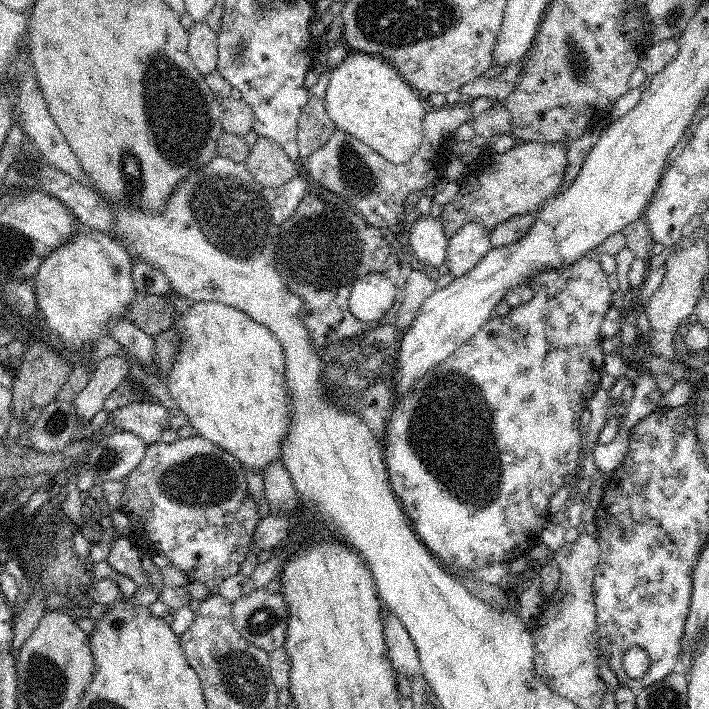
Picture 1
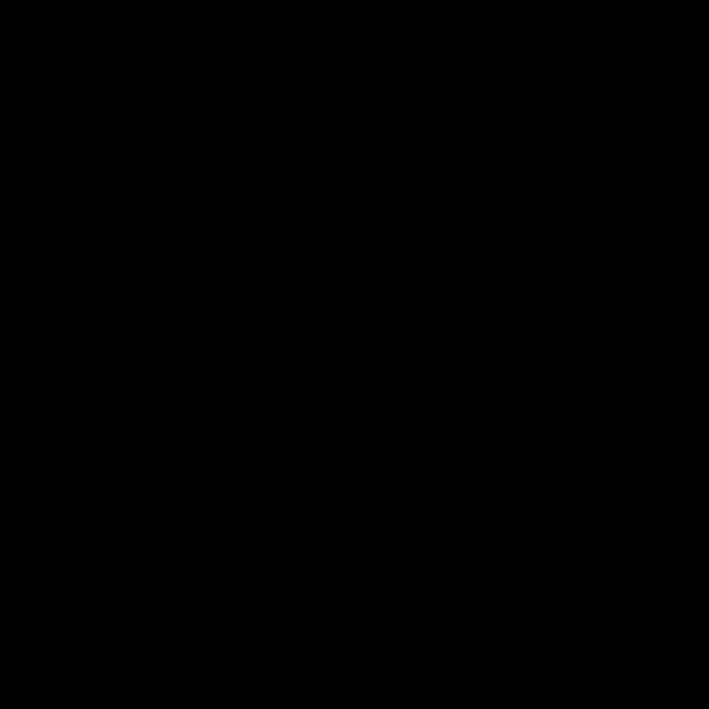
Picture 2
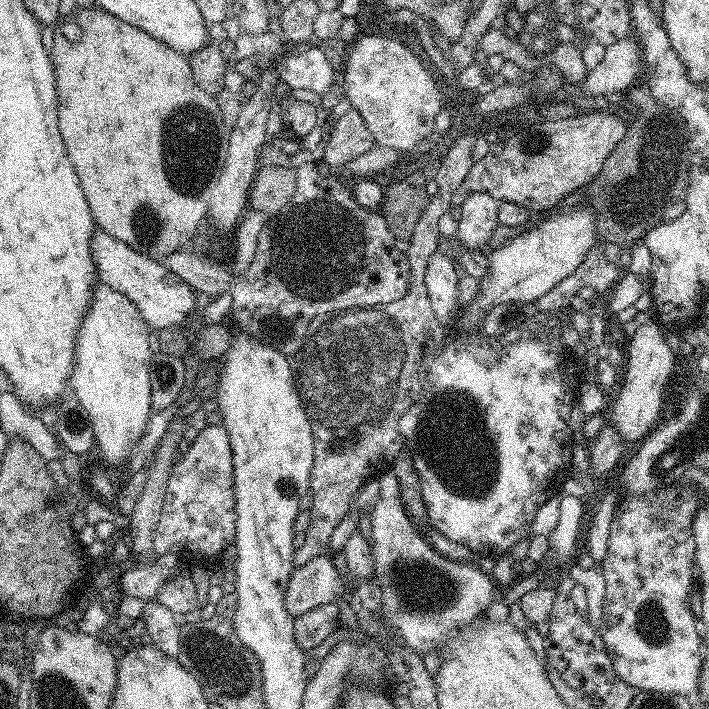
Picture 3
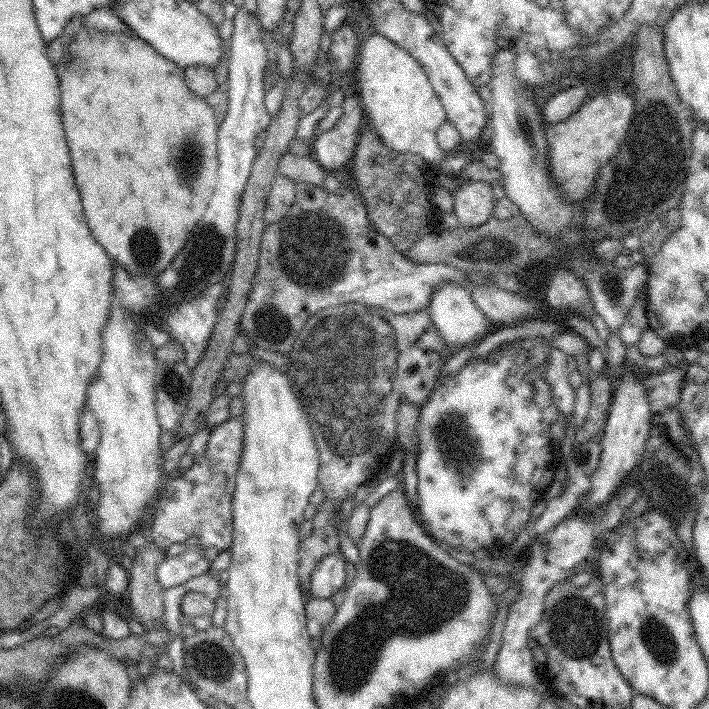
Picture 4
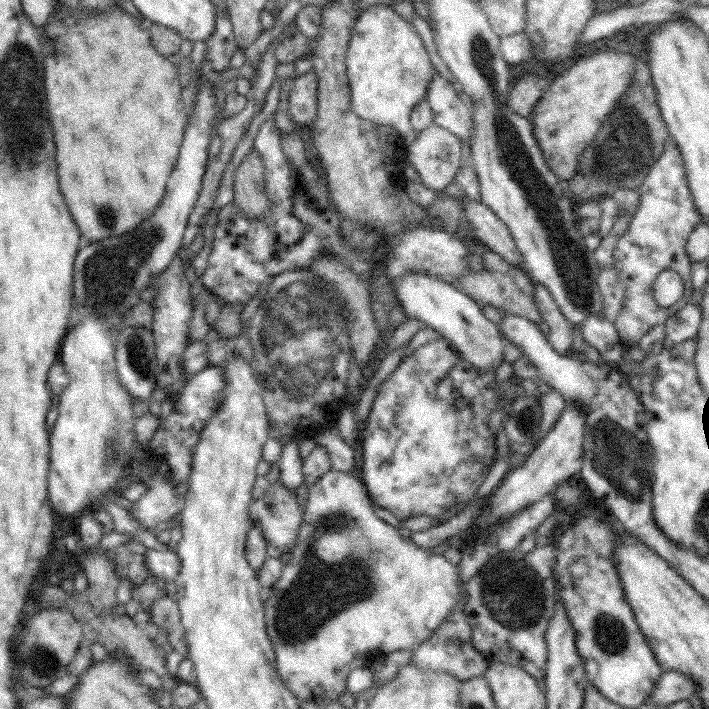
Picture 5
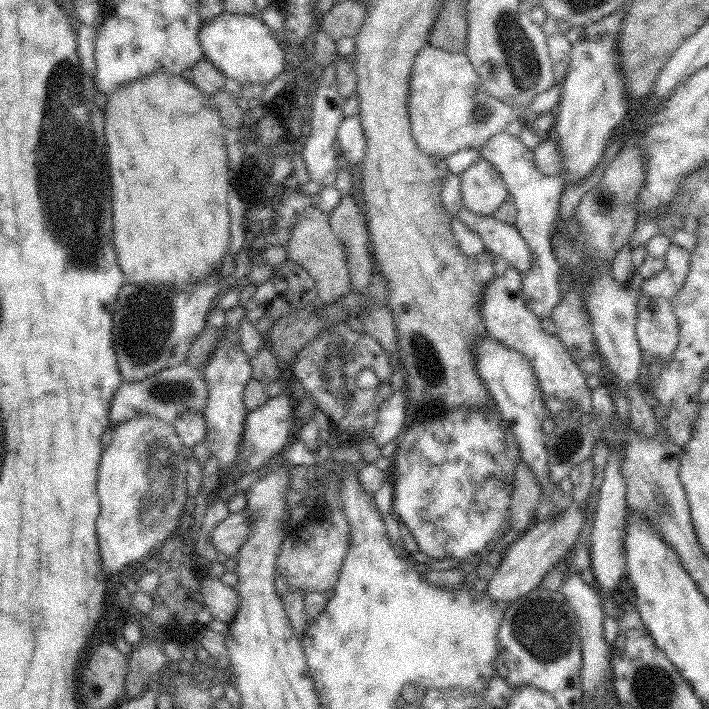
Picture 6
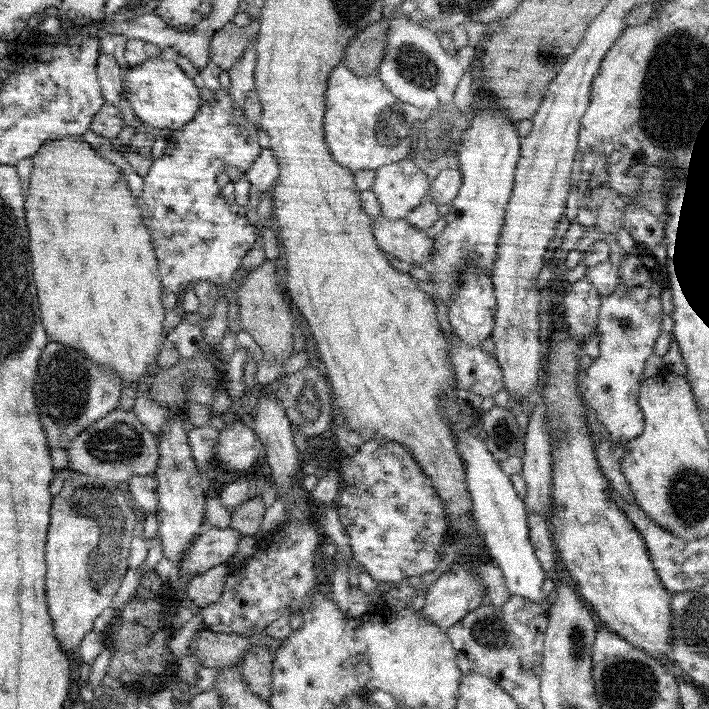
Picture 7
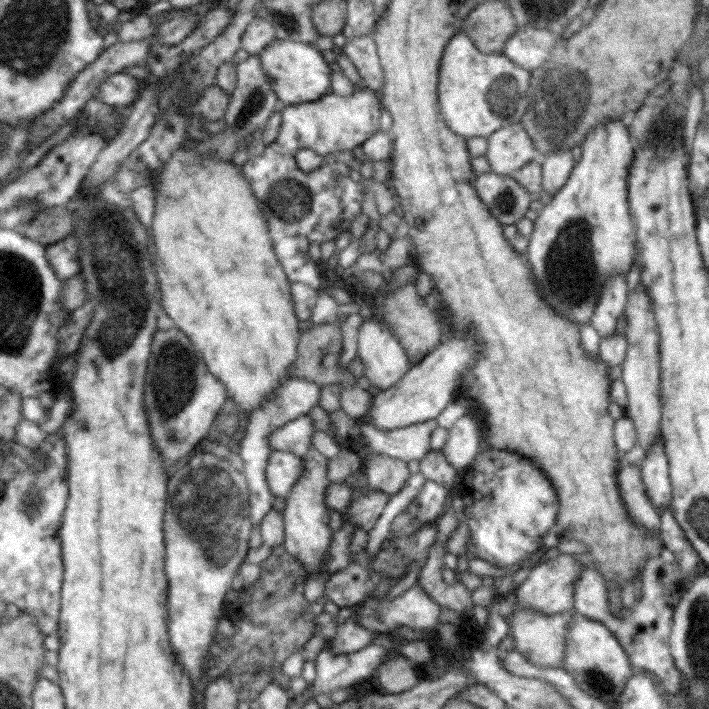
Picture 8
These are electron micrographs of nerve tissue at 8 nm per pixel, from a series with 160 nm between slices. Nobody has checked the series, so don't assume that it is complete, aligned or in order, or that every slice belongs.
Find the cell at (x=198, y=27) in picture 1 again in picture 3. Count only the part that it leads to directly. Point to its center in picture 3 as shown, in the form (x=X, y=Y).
(x=208, y=67)

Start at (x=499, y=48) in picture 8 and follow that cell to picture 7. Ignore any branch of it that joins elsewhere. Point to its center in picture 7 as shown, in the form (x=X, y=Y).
(x=364, y=53)

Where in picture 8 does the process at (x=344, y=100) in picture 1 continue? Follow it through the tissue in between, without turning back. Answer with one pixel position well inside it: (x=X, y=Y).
(x=479, y=92)

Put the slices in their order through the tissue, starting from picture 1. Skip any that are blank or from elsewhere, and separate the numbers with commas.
1, 3, 4, 5, 6, 7, 8

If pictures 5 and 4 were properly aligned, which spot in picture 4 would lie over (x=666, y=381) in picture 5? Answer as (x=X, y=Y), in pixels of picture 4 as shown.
(x=706, y=400)

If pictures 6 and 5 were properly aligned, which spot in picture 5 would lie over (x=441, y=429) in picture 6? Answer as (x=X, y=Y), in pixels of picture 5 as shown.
(x=393, y=391)

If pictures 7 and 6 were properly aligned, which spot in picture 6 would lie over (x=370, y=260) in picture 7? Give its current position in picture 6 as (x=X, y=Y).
(x=446, y=244)

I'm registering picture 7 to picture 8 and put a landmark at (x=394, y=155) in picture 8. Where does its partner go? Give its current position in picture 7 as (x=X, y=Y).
(x=277, y=186)

